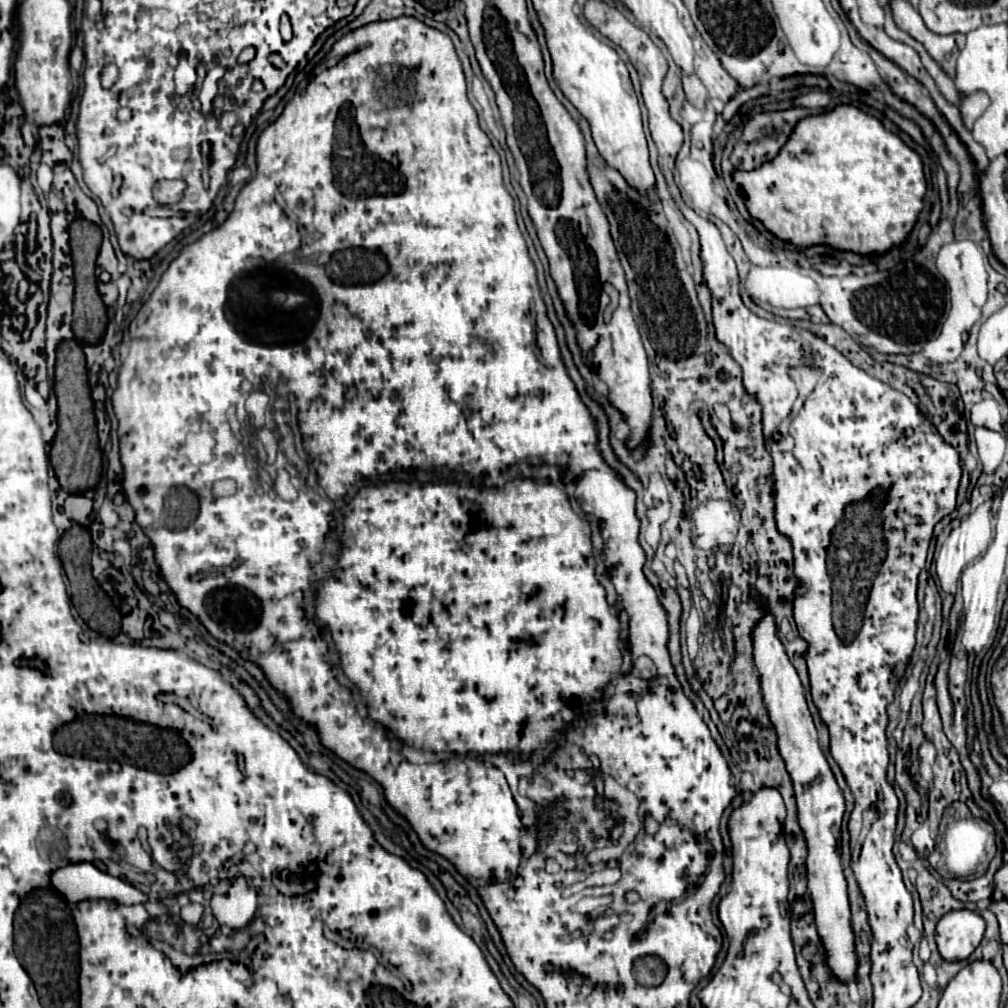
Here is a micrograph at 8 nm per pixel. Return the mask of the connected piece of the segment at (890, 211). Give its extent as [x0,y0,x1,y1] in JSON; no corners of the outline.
[733,104,927,256]

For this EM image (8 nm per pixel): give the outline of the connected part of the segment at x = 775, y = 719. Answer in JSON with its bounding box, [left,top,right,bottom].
[753,614,859,984]

